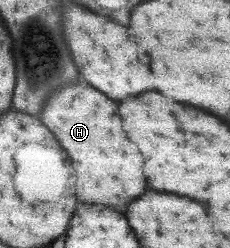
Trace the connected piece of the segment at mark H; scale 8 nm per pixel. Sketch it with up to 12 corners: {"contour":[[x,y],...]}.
{"contour":[[58,89],[40,121],[72,159],[76,199],[122,211],[146,191],[116,103]]}

